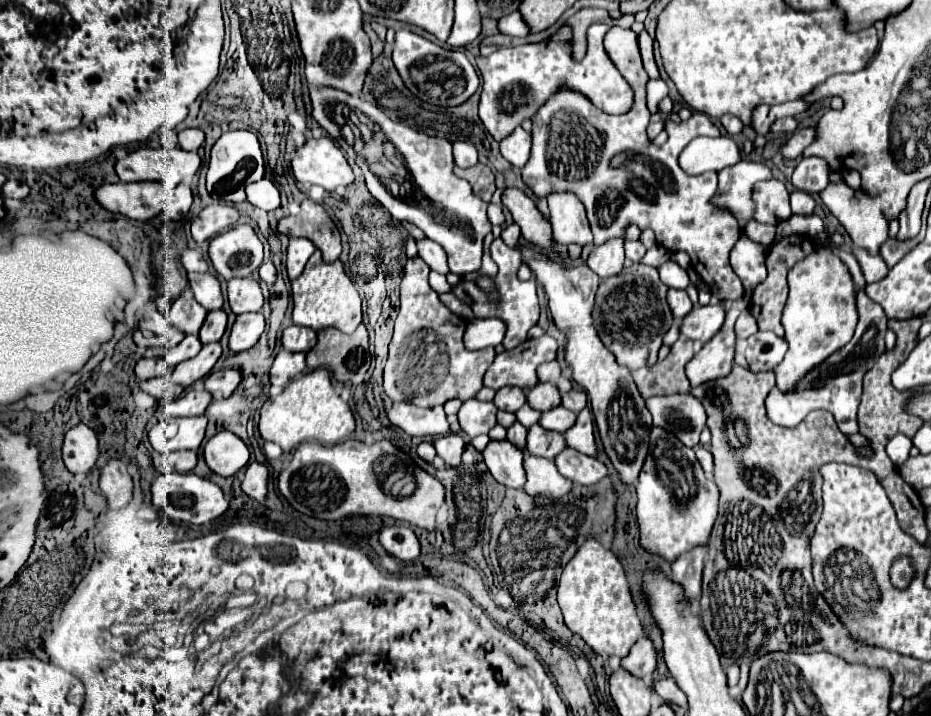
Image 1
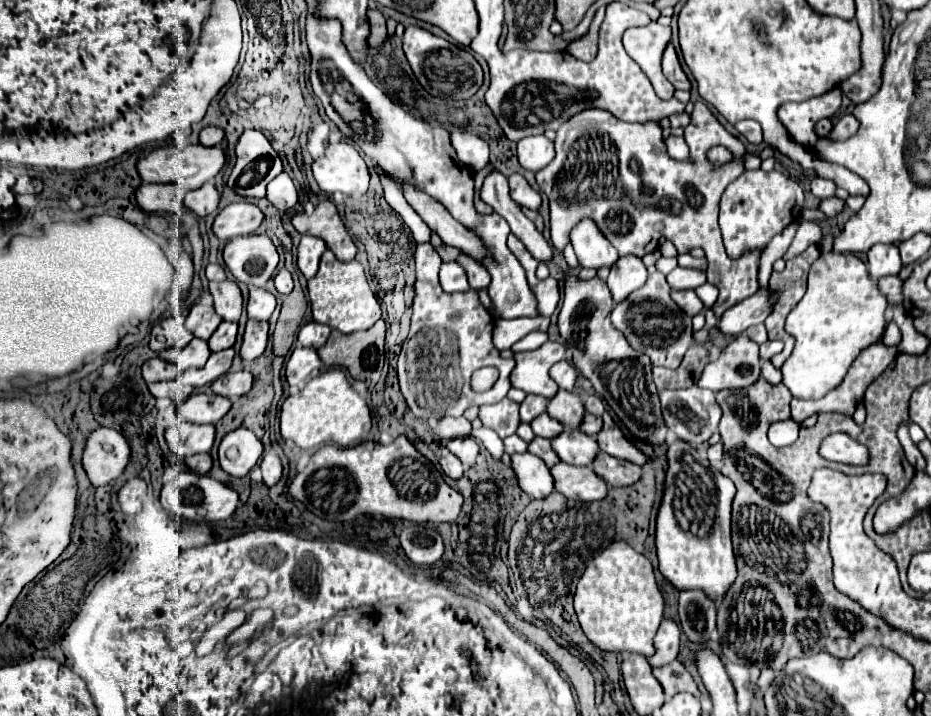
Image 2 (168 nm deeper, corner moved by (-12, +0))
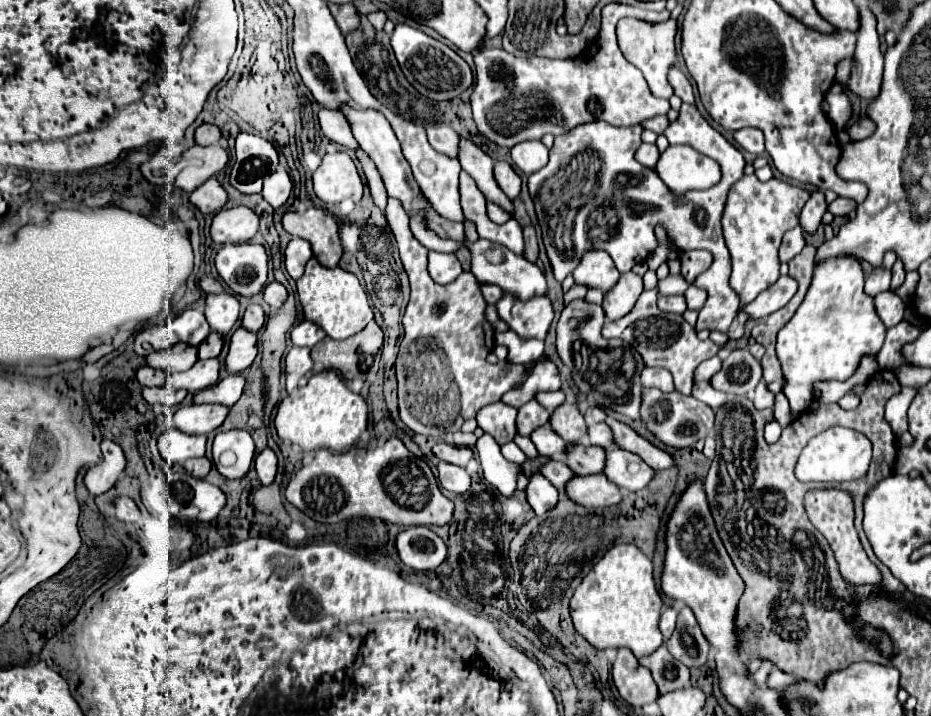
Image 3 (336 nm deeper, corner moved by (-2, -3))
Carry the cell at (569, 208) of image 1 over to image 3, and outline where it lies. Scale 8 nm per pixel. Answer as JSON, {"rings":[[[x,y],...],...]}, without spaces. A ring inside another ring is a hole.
{"rings":[[[586,251],[574,269],[574,281],[584,283],[588,287],[598,287],[604,293],[616,283],[616,277],[620,273],[616,271],[616,265],[612,263],[612,257],[606,251]]]}

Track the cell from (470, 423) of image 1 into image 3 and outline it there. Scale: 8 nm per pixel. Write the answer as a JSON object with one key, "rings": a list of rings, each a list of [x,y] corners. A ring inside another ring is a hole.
{"rings":[[[498,401],[498,403],[492,403],[484,409],[480,409],[476,415],[476,421],[484,433],[492,435],[496,439],[496,443],[502,445],[502,443],[512,441],[516,435],[516,423],[514,423],[516,413],[518,411],[514,407]]]}

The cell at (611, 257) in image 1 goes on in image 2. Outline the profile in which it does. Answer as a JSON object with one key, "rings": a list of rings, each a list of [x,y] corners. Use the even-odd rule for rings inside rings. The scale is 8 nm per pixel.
{"rings":[[[636,256],[620,258],[608,276],[608,288],[612,292],[614,302],[618,304],[618,300],[626,300],[626,296],[630,296],[630,292],[634,292],[634,290],[642,288],[642,284],[646,284],[646,278],[648,278],[648,270],[640,258],[636,258]]]}

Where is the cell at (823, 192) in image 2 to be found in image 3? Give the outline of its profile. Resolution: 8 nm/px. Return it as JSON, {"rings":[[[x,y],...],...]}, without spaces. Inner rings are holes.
{"rings":[[[816,189],[810,191],[810,199],[802,209],[800,215],[800,227],[808,233],[814,233],[822,221],[822,215],[826,213],[826,201],[824,201],[824,191]]]}

